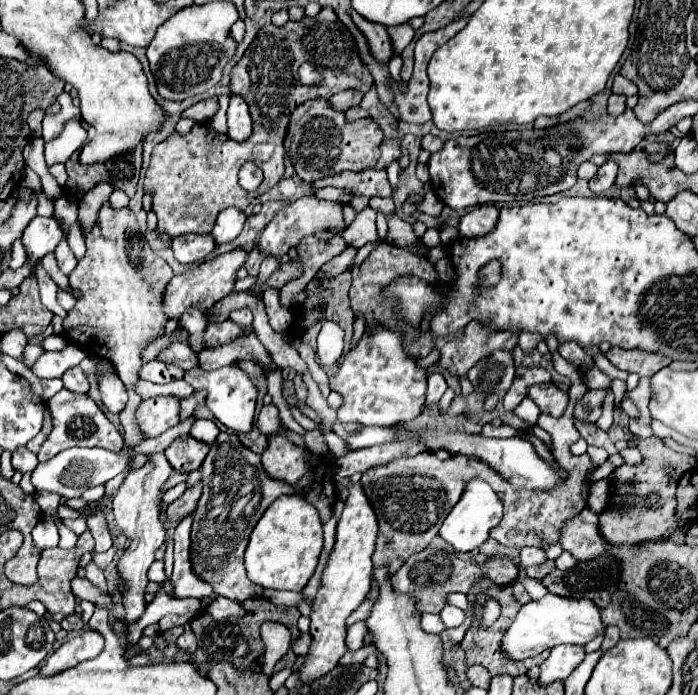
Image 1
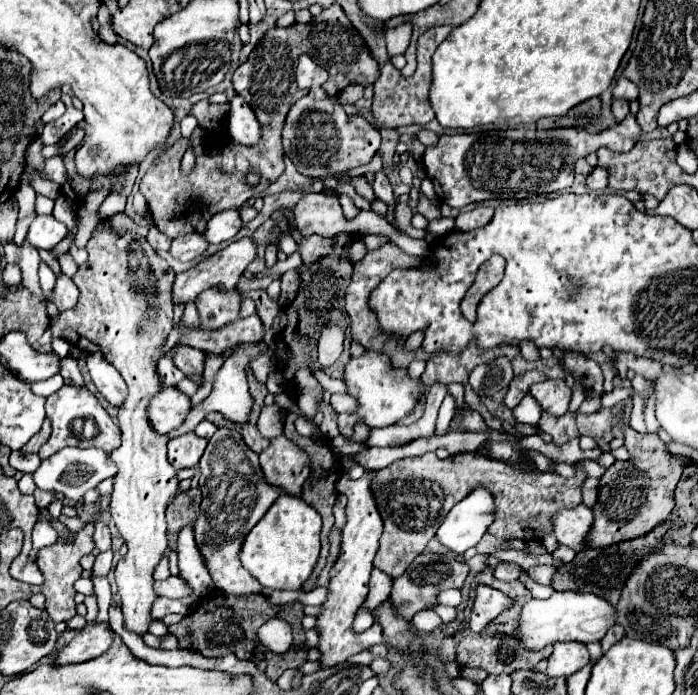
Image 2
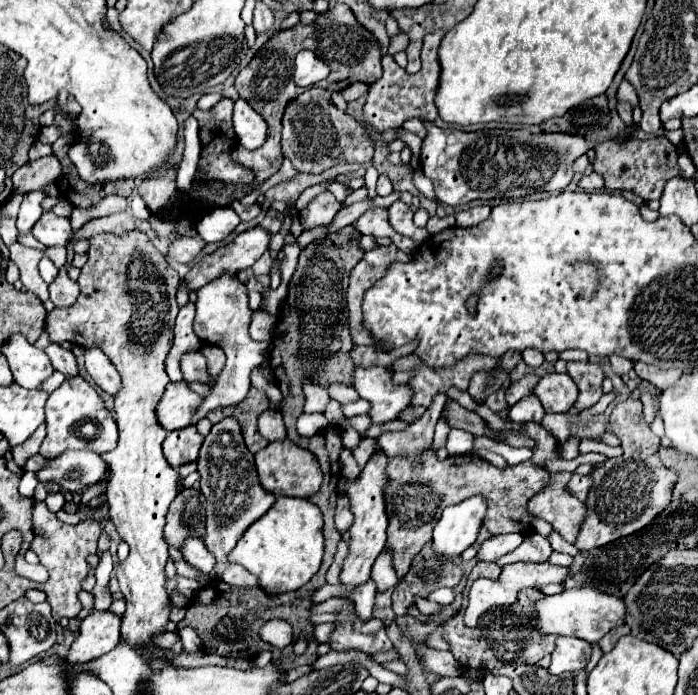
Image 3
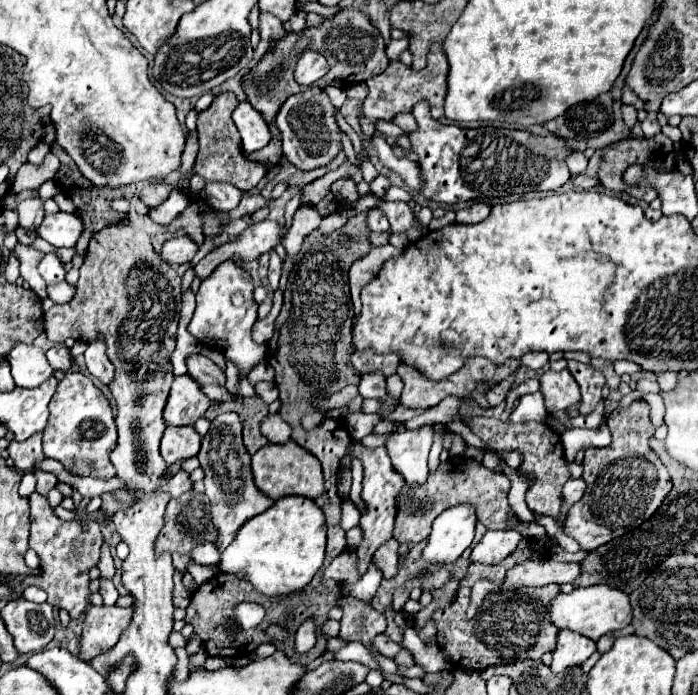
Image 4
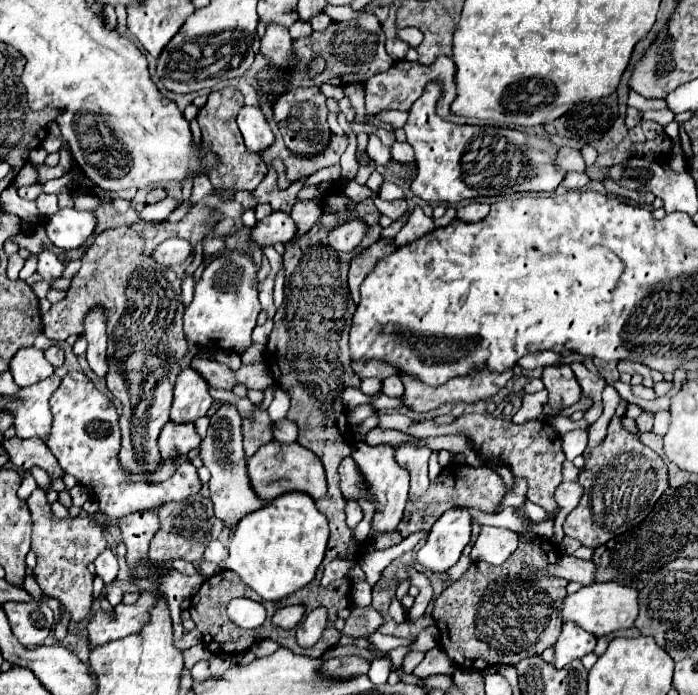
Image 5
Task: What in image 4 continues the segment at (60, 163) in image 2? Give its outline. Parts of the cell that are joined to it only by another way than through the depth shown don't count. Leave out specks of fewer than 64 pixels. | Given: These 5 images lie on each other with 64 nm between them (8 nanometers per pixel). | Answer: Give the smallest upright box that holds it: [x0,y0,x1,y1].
[12,152,60,192]

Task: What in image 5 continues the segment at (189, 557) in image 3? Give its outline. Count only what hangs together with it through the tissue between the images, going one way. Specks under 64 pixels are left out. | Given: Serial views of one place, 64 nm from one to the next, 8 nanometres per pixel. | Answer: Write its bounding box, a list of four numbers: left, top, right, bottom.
[204,540,226,564]

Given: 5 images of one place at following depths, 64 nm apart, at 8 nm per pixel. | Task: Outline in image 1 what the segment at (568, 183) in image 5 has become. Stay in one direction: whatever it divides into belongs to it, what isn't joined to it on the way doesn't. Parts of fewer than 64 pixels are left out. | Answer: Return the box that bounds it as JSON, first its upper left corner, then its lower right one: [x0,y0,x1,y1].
[590,160,618,192]

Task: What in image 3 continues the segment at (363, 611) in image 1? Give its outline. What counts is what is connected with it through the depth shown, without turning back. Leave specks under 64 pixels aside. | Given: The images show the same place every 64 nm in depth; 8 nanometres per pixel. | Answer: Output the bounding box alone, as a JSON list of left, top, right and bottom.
[372,554,398,592]

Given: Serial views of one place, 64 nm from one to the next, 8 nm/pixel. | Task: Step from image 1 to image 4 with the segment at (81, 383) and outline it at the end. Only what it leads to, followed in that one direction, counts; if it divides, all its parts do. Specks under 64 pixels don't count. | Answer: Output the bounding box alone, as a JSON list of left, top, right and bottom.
[46,344,72,370]

